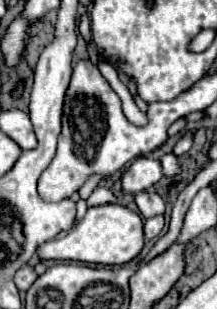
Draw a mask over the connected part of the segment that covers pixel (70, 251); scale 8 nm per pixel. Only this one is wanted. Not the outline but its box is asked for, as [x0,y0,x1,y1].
[37,204,143,266]

